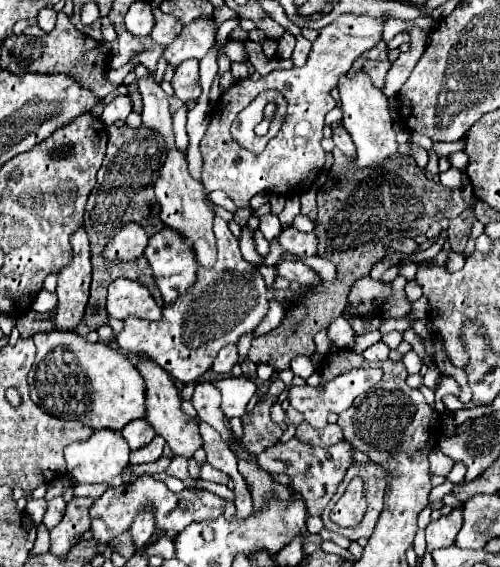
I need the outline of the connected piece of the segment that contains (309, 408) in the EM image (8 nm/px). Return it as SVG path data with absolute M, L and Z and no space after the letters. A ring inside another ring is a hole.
M358 368L358 370L348 370L344 374L340 374L338 378L330 380L324 388L310 388L310 386L294 386L288 394L290 406L294 406L296 410L300 410L304 414L304 420L308 424L312 424L314 428L324 428L328 424L326 416L330 412L344 412L356 396L360 396L362 392L368 392L372 386L376 386L382 378L382 370L380 368Z

